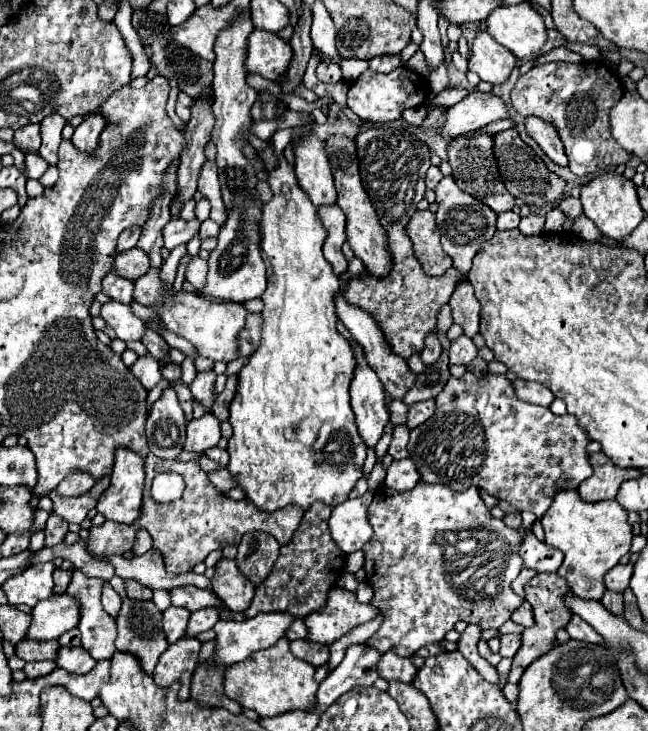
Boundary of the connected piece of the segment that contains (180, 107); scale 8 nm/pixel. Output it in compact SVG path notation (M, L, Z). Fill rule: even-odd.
M180 92L178 102L176 102L176 114L180 116L180 120L184 120L184 122L190 120L190 106L192 106L192 98L188 98L188 94Z

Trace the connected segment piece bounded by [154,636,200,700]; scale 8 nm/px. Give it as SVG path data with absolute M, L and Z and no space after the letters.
M180 638L168 646L168 650L160 656L160 662L154 670L154 680L158 686L168 688L176 680L180 682L180 700L188 700L188 690L192 682L192 672L198 662L200 642L196 638Z

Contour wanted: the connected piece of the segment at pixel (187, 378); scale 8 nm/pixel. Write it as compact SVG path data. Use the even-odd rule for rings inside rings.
M186 356L184 362L182 362L182 382L184 382L184 384L190 384L190 382L196 378L196 374L198 374L192 362L194 362L194 360L188 358L188 356Z

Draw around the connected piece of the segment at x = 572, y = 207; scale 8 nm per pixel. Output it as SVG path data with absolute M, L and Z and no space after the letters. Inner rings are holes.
M568 196L568 198L564 198L562 202L560 202L560 210L562 212L566 212L572 220L582 212L582 204L580 204L580 200L578 198L574 198L574 196Z

